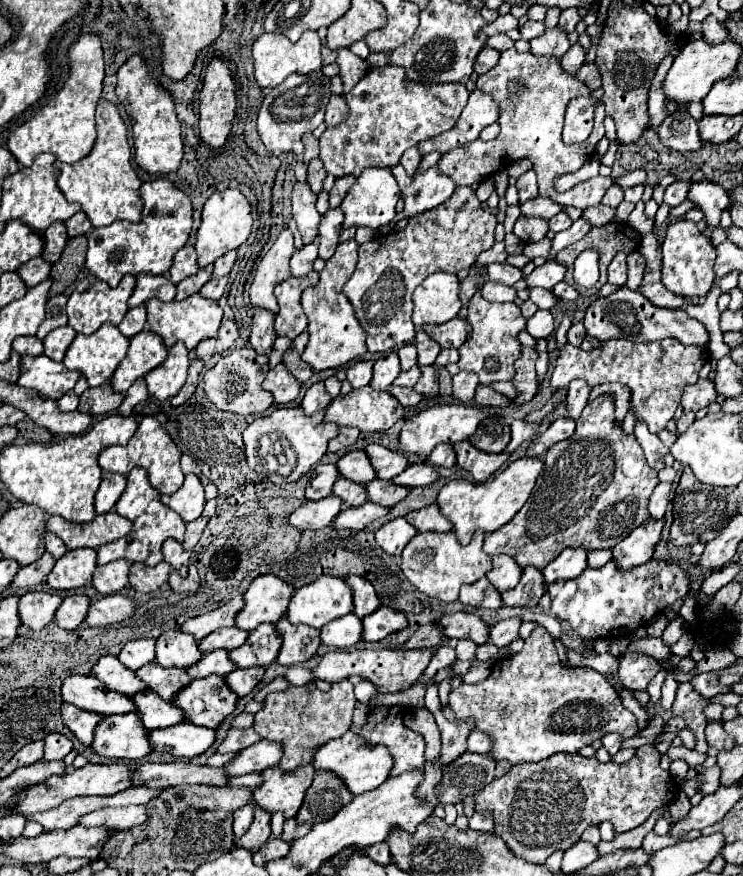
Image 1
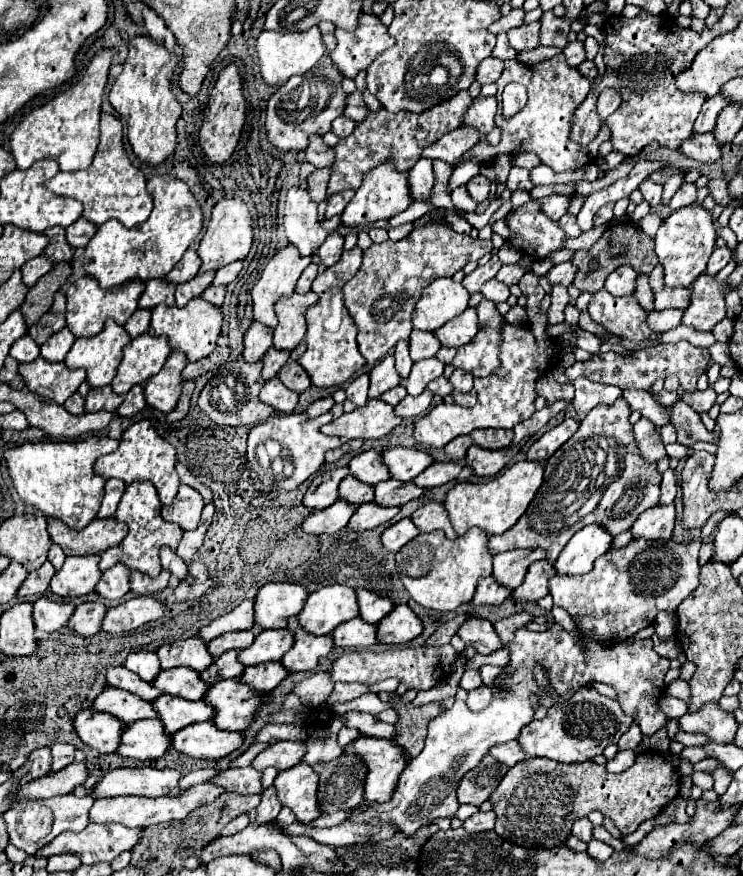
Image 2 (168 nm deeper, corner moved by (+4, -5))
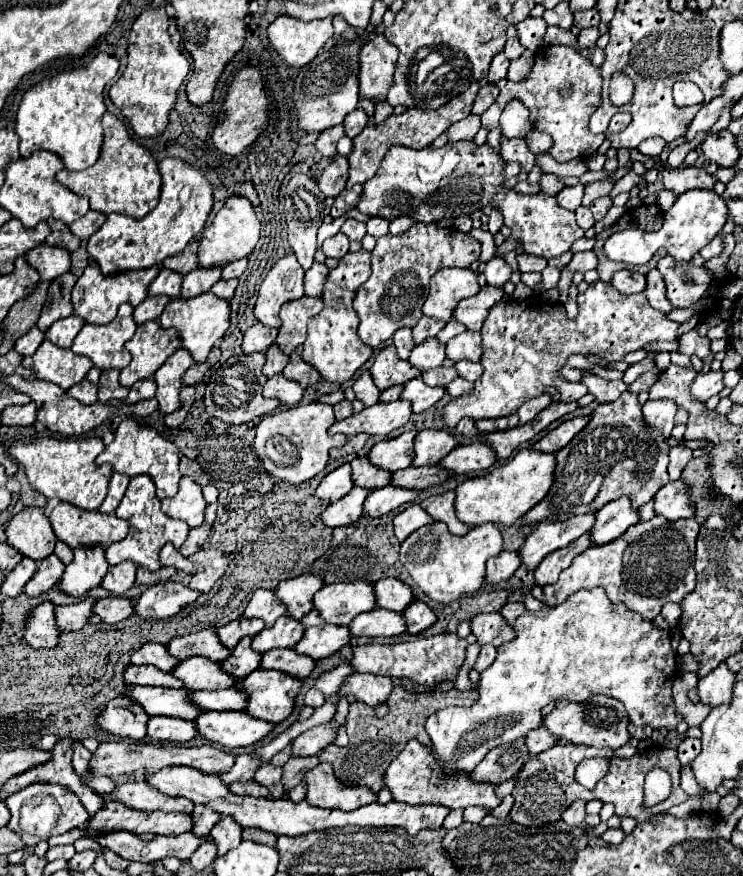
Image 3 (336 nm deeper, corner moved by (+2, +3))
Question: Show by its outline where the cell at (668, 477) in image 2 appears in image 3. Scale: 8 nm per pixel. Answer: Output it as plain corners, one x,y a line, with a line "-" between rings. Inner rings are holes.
676,446
670,450
670,466
668,466
668,474
670,474
670,480
676,482
680,478
680,472
684,470
684,466
692,460
692,450
690,448
682,448
682,446

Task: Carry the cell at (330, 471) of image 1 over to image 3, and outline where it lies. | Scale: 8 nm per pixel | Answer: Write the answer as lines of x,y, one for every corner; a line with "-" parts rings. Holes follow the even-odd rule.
342,464
322,478
322,482
318,484
314,494
320,496
322,500
336,502
342,496
346,496
352,488
354,488
354,482
350,478
350,464

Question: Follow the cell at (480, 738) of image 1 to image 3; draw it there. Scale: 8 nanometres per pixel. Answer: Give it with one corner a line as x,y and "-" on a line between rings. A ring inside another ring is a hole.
542,726
532,730
532,732
528,732
524,736
524,740
528,744
530,756
536,756
536,754
540,754
540,752
544,752
544,750
548,750
548,748
552,748
556,744
556,738
550,732
546,732

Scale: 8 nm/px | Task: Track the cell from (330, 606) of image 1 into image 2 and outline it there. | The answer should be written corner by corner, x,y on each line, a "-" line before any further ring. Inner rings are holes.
326,586
318,588
306,600
306,606
298,614
302,628
310,634
322,636
332,634
334,628
342,622
348,622
360,614
356,592
346,586

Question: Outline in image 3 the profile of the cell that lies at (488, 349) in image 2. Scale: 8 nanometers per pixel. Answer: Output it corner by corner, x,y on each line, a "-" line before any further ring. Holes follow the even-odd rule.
466,330
464,334
452,338
446,344
446,356
454,362
458,362
458,360
480,362
480,358
482,358
482,336
480,336
480,332

